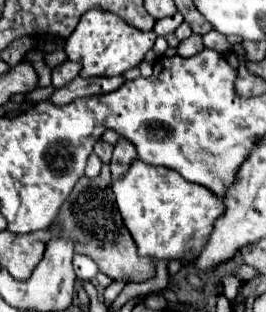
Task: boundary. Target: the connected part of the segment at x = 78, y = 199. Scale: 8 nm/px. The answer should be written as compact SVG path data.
M109 164L103 166L97 180L81 178L75 184L71 196L61 206L61 214L59 214L57 222L61 222L65 234L69 234L69 238L73 238L75 252L93 258L93 262L99 266L99 270L103 274L107 274L109 278L125 280L125 282L145 282L145 280L155 278L153 260L137 256L137 246L117 210L117 204L115 204L115 198L111 192Z

